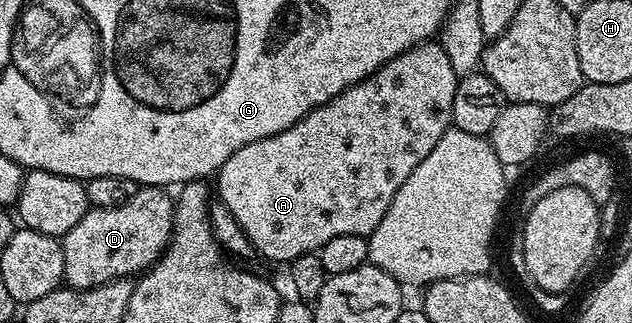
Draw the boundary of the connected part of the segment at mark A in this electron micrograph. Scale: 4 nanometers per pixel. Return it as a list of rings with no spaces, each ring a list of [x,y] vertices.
[[[429,41],[418,47],[412,47],[397,59],[391,59],[386,65],[379,67],[372,75],[367,75],[360,83],[347,87],[330,101],[326,101],[320,107],[315,107],[313,111],[306,113],[306,117],[302,117],[297,123],[290,125],[290,129],[286,129],[274,137],[262,137],[262,141],[242,145],[242,149],[238,149],[238,153],[234,153],[234,157],[230,157],[221,165],[215,176],[214,182],[216,182],[217,189],[220,190],[219,202],[224,203],[226,209],[230,209],[230,213],[234,213],[238,225],[242,225],[246,237],[250,237],[256,254],[261,260],[263,258],[273,259],[274,262],[284,263],[284,265],[291,264],[292,260],[303,255],[319,252],[320,247],[326,245],[326,241],[331,241],[333,237],[346,237],[347,235],[367,237],[371,235],[378,225],[378,221],[382,221],[390,201],[394,201],[394,193],[398,193],[398,189],[402,189],[406,177],[410,177],[410,173],[414,173],[414,169],[418,169],[418,165],[422,165],[422,161],[426,161],[426,157],[430,157],[430,149],[434,149],[436,142],[444,136],[445,131],[449,130],[457,78],[454,73],[454,65],[450,65],[450,57],[446,57],[444,48],[440,46],[439,42]]]

